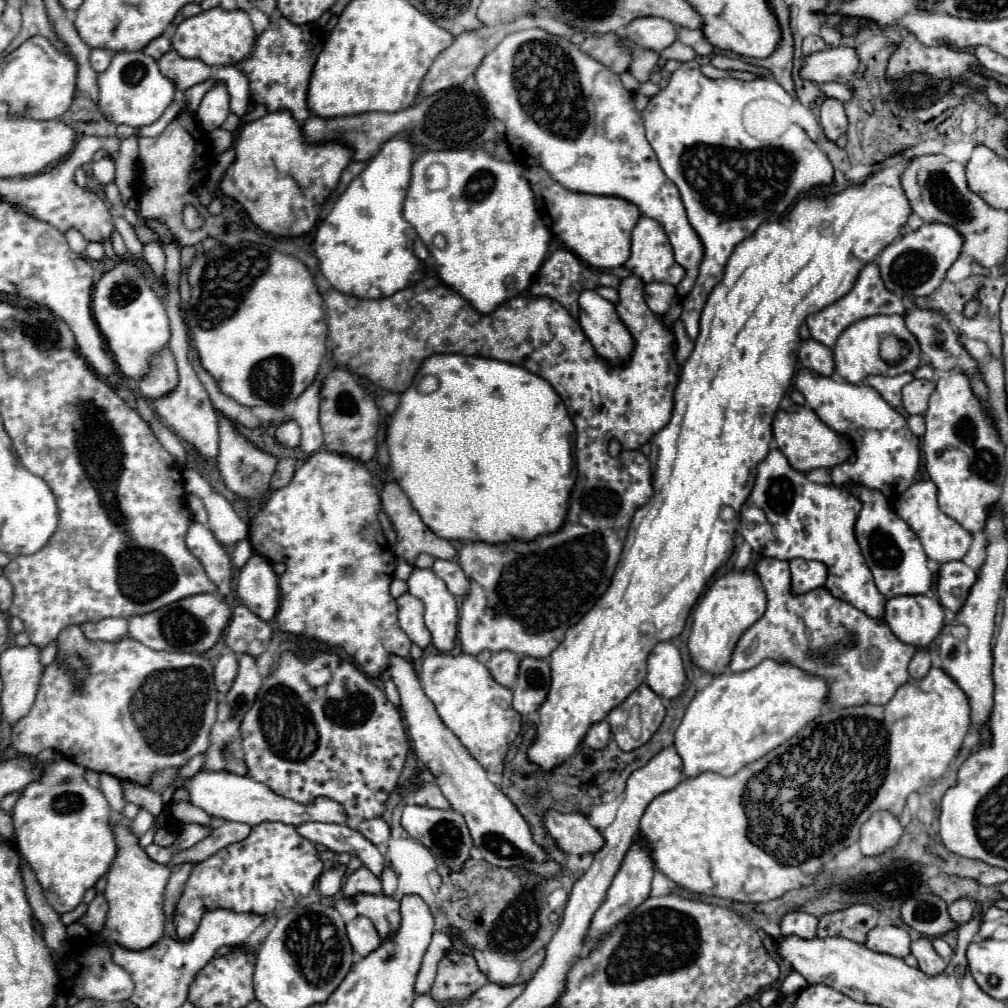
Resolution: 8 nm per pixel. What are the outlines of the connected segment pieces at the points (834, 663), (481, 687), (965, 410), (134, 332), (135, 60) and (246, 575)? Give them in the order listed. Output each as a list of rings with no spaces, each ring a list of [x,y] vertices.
[[[763,557],[755,563],[753,571],[761,579],[763,589],[767,593],[767,611],[739,639],[739,643],[735,647],[735,653],[733,653],[733,659],[729,663],[729,671],[733,671],[733,673],[747,671],[753,665],[759,665],[763,659],[773,659],[777,663],[791,663],[791,665],[797,665],[799,669],[803,669],[803,651],[807,651],[807,655],[811,659],[821,663],[821,675],[819,677],[825,679],[827,689],[829,689],[827,699],[825,699],[827,709],[867,705],[867,703],[885,705],[893,697],[893,693],[909,681],[907,665],[909,665],[909,661],[911,661],[911,657],[915,655],[917,649],[913,645],[901,643],[891,633],[891,629],[885,621],[873,619],[867,613],[853,607],[851,603],[845,603],[845,601],[833,597],[825,587],[817,587],[817,589],[813,589],[809,593],[803,593],[803,595],[793,593],[791,577],[789,577],[789,561]]]
[[[427,655],[421,667],[421,685],[433,701],[441,721],[457,735],[467,751],[493,773],[503,773],[503,759],[509,743],[521,729],[521,715],[511,705],[511,689],[495,683],[487,667],[473,655]]]
[[[947,373],[937,381],[925,421],[925,467],[939,489],[939,507],[969,533],[977,533],[985,527],[987,507],[999,501],[1005,481],[1005,445],[999,439],[993,419],[981,411],[969,379],[963,373]]]
[[[121,259],[111,271],[103,273],[93,289],[93,315],[99,331],[107,339],[109,351],[115,355],[119,371],[125,377],[141,379],[147,373],[147,359],[169,341],[169,317],[163,301],[141,275],[137,265]]]
[[[143,51],[119,53],[113,57],[107,71],[99,75],[99,107],[109,121],[131,127],[145,127],[155,123],[171,105],[175,85],[159,71],[157,61]]]
[[[253,553],[241,569],[237,597],[263,621],[271,621],[275,617],[279,609],[279,583],[273,565],[259,553]]]

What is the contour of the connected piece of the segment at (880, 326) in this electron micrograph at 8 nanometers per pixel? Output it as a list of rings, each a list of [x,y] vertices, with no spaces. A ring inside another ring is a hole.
[[[873,315],[873,317],[865,317],[861,321],[855,321],[839,335],[839,339],[833,347],[833,359],[835,359],[835,373],[839,373],[849,383],[861,383],[861,381],[865,381],[865,377],[873,375],[873,373],[897,375],[897,373],[905,373],[905,371],[915,371],[919,365],[919,347],[917,347],[915,337],[907,331],[901,315]],[[887,335],[897,335],[897,339],[913,339],[913,347],[911,347],[909,355],[895,365],[885,363],[879,357],[881,339]]]

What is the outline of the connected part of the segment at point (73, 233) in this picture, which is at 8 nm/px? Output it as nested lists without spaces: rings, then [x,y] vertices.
[[[69,229],[69,231],[65,233],[65,239],[67,239],[69,247],[71,247],[73,251],[77,251],[77,253],[83,253],[85,247],[89,245],[89,241],[85,241],[85,237],[81,237],[81,233],[77,233],[77,229]]]

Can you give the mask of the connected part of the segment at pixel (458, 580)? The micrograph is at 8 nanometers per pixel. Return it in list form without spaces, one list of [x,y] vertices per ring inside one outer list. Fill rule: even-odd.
[[[435,559],[433,563],[433,573],[437,577],[441,577],[447,585],[447,589],[457,595],[457,597],[463,597],[469,589],[469,581],[461,569],[461,565],[457,561],[443,561],[443,559]]]

